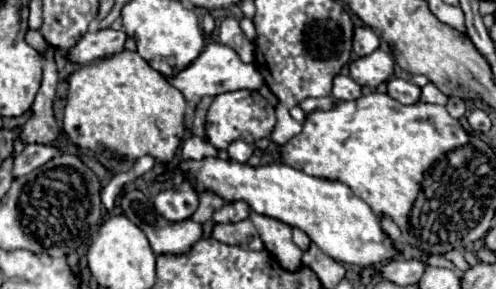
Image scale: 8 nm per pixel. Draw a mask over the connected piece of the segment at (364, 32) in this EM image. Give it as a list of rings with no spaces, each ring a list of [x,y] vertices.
[[[358,27],[358,29],[354,29],[352,45],[354,45],[354,53],[358,57],[366,57],[380,47],[380,39],[370,27]]]

